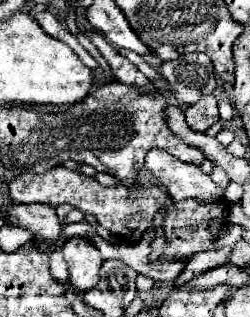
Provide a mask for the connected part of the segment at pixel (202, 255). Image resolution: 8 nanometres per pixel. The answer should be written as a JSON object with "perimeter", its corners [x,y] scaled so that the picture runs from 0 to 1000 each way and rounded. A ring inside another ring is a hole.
{"perimeter":[[[884,782],[884,789],[820,789],[820,795],[788,795],[764,820],[748,820],[732,858],[700,877],[700,909],[748,896],[756,883],[772,883],[780,871],[876,839],[876,833],[916,833],[916,808],[924,808],[924,782]]]}

